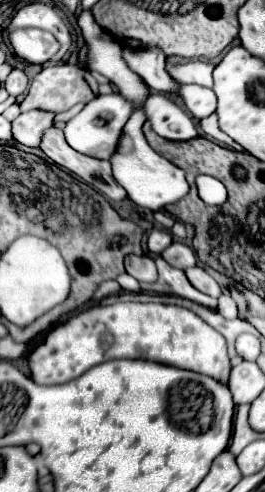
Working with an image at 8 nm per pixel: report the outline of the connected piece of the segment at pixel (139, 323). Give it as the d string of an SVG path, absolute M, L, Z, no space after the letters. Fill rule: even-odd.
M117 302L111 306L95 304L47 330L43 340L45 342L35 346L27 356L31 380L37 384L65 384L89 368L115 358L155 360L209 374L219 382L227 382L231 372L225 338L197 314L179 306L141 302Z

